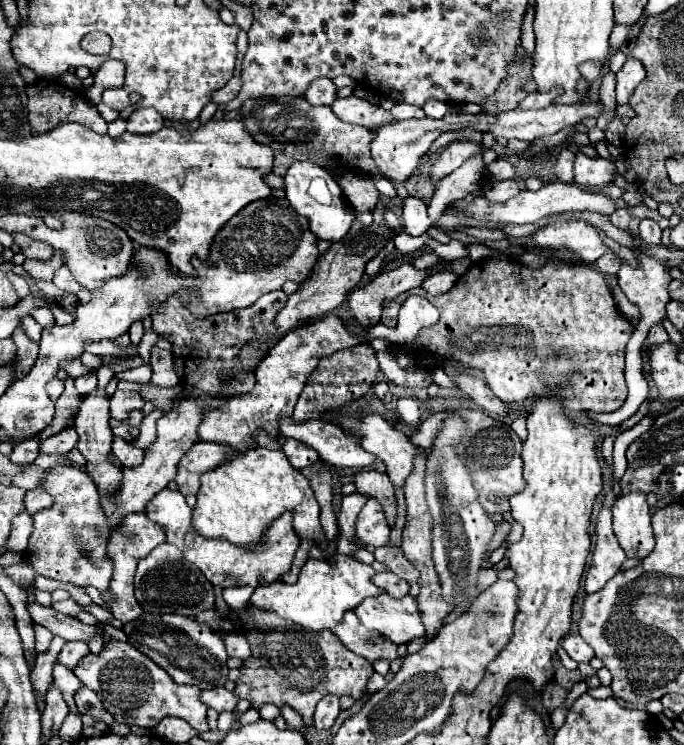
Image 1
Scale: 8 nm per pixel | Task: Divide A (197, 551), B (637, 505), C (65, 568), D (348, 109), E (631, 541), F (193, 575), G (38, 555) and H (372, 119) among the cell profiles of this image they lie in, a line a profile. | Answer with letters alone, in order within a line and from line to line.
A
B E
C G
D H
F

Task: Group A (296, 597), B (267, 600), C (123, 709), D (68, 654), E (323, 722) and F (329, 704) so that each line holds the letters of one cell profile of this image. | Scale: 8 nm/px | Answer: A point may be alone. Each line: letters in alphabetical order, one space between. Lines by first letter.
A B
C
D
E F

